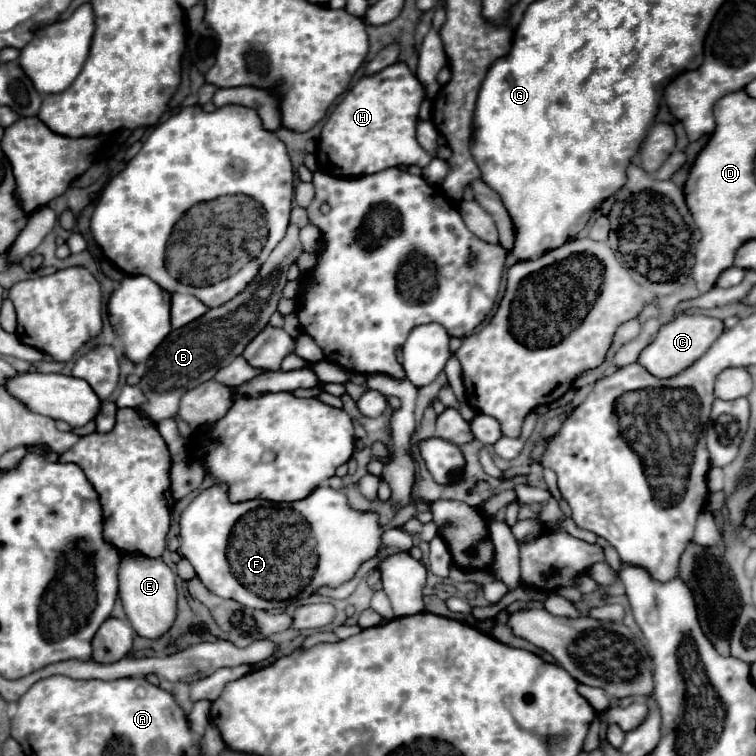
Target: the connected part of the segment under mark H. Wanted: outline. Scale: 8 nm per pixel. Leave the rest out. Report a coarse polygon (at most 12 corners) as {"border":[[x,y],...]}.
{"border":[[404,63],[362,77],[326,121],[318,169],[426,167],[422,83]]}

